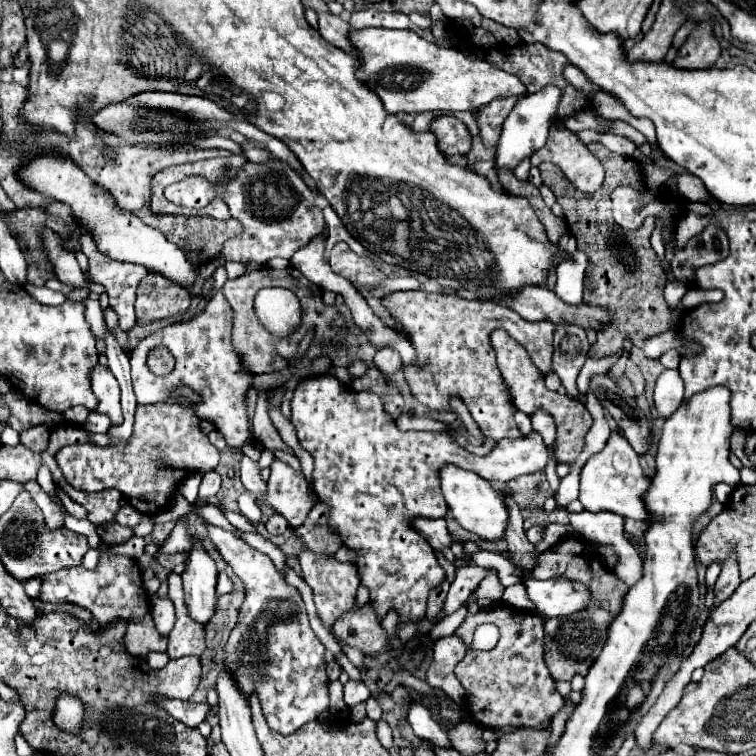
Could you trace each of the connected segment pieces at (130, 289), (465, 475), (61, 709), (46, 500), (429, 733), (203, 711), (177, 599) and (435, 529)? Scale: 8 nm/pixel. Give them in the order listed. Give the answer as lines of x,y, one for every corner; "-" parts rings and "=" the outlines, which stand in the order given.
84,233
80,237
80,247
82,247
82,253
88,257
90,265
88,265
88,279
90,283
100,283
106,287
108,291
108,297
110,297
110,309
116,311
118,315
118,323
120,323
120,329
122,331
130,331
134,325
136,325
136,315
134,315
134,299
136,299
136,287
140,283
142,277
148,275
148,269
142,267
142,265
134,265
134,263
116,263
114,259
108,259
104,253
98,253
96,245
94,245
94,239
=
446,465
446,469
442,469
440,481
442,481
442,493
446,497
450,511
466,531
486,541
500,541
504,537
504,531
508,527
508,507
500,491
496,491
488,481
482,481
482,477
478,477
476,473
470,473
452,465
=
62,693
62,697
58,697
56,705
58,705
58,713
54,715
54,721
58,721
58,725
62,725
62,729
78,733
78,725
82,721
82,705
78,705
78,701
74,701
74,697
66,697
66,693
=
28,481
24,485
26,491
30,491
30,495
34,497
34,501
38,503
38,507
42,509
44,513
44,523
48,529
54,530
60,527
64,527
64,513
66,509
62,505
58,505
56,501
52,501
44,491
42,487
36,483
36,481
=
414,703
414,705
408,709
408,721
410,721
416,737
428,739
428,741
432,741
436,747
442,747
442,749
450,749
450,747
452,747
448,735
440,729
438,723
432,721
432,715
430,715
430,711
428,711
424,705
=
158,699
158,703
174,719
182,721
188,727
198,727
206,719
206,715
210,713
208,703
192,703
192,701
180,701
180,699
=
170,573
168,577
170,591
168,597
174,601
176,607
176,625
170,631
168,639
168,655
172,659
180,655
202,655
206,643
204,643
204,625
194,625
190,617
186,617
186,603
184,603
183,582
180,575
=
414,519
414,529
418,529
418,533
434,547
434,551
444,551
454,543
444,519

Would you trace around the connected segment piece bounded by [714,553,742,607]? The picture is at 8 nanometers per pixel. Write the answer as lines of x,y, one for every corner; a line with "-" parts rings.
730,553
724,559
722,573
720,573
720,577
714,585
714,607
718,607
722,601
726,601
738,589
740,583
742,583
742,579
740,579
740,573
738,573
738,559
736,559
734,553

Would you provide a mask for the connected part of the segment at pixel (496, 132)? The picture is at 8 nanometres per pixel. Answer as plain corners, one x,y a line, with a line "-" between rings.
508,97
508,99
498,99
492,101
490,105
482,107
476,117
478,117
478,127
480,127
480,135
488,145
496,145
498,137
500,137
500,129
504,119
508,117
510,109
514,107
514,103
518,101
518,97

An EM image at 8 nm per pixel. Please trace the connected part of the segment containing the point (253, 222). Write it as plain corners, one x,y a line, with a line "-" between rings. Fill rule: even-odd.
270,157
266,163
246,161
238,175
234,175
224,187
212,185
212,181
190,175
164,189
164,197
182,207
206,207
214,197
222,197
230,209
232,219
240,221
242,233
224,243
222,255
228,261
256,261
260,265
274,257
290,259
298,249
306,247
312,237
320,235
326,221
322,211
314,205
314,193
302,181
302,177
282,159

